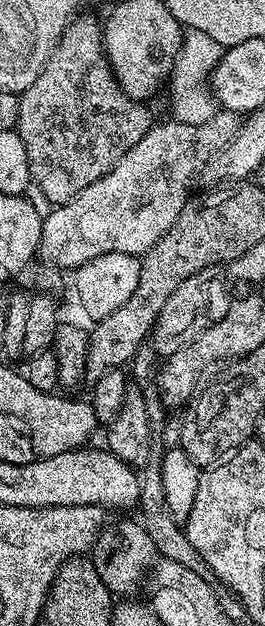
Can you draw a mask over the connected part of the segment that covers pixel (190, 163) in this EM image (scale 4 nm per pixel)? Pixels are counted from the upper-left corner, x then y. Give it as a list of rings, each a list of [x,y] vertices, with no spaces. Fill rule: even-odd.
[[[223,109],[213,112],[210,121],[202,123],[182,123],[173,119],[166,121],[160,125],[153,124],[110,173],[82,189],[69,202],[57,204],[52,209],[44,219],[40,238],[39,258],[45,264],[72,271],[86,261],[110,252],[143,256],[173,227],[174,221],[184,211],[184,204],[189,200],[188,193],[194,179],[198,179],[203,174],[205,165],[234,139],[241,125],[237,112]]]

